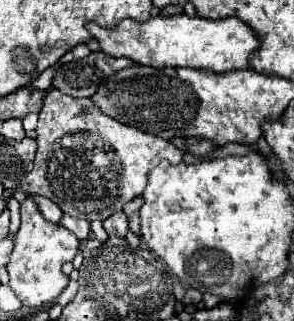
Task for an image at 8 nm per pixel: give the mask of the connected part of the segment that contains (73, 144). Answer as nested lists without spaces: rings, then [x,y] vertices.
[[[50,90],[44,98],[44,106],[40,110],[40,120],[36,126],[36,158],[34,158],[34,168],[32,172],[22,180],[22,190],[26,194],[38,194],[44,196],[52,202],[56,202],[64,214],[70,216],[82,216],[86,220],[106,220],[110,214],[122,210],[122,206],[140,196],[144,192],[148,172],[154,168],[162,158],[178,164],[182,162],[182,152],[168,140],[162,140],[158,136],[146,134],[134,126],[126,126],[104,112],[96,108],[92,98],[74,98],[66,96],[58,90]]]

